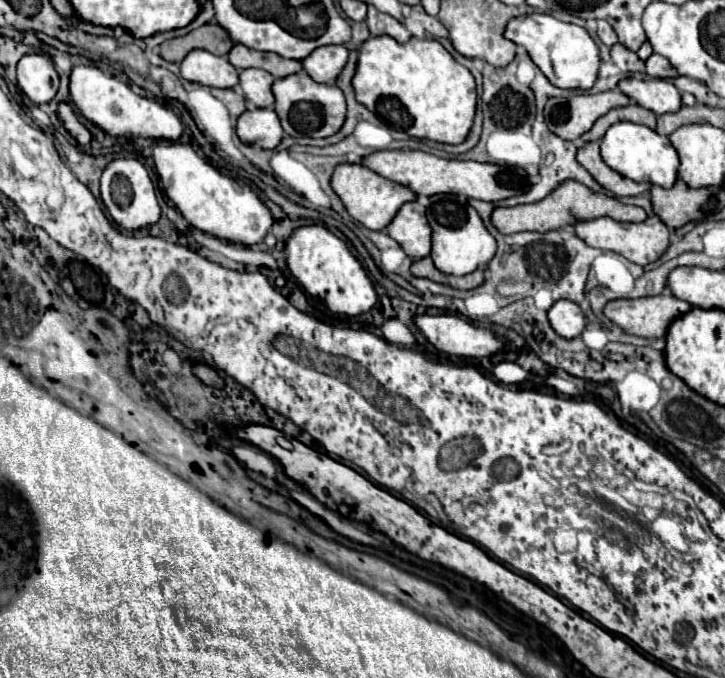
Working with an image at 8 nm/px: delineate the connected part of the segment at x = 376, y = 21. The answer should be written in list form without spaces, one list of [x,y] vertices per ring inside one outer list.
[[[369,6],[367,24],[369,24],[371,36],[387,34],[387,36],[395,38],[397,42],[407,42],[411,38],[411,32],[405,28],[405,24],[401,24],[397,18],[393,18],[385,12],[379,12],[375,6]]]

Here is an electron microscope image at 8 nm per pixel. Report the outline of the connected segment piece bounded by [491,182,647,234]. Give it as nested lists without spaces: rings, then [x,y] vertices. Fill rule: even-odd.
[[[563,182],[563,186],[557,186],[547,198],[535,204],[519,204],[513,208],[495,208],[491,220],[493,226],[501,234],[515,234],[515,232],[525,232],[525,230],[535,230],[535,232],[551,232],[551,230],[561,230],[563,226],[573,226],[583,220],[595,220],[601,216],[609,216],[617,222],[645,222],[647,212],[639,206],[627,206],[619,202],[613,196],[593,192],[581,182]]]

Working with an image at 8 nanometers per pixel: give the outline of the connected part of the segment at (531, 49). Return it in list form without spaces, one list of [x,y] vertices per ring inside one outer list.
[[[523,14],[519,18],[513,18],[507,28],[505,36],[513,40],[515,44],[525,46],[533,62],[541,68],[541,72],[555,84],[557,88],[581,88],[581,90],[591,90],[597,82],[599,76],[599,66],[601,66],[601,56],[595,40],[591,34],[577,26],[577,24],[567,24],[551,14]]]

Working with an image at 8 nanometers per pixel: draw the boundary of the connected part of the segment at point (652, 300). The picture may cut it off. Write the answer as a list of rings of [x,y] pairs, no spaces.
[[[661,294],[637,300],[611,300],[605,306],[605,316],[621,326],[627,334],[643,338],[665,338],[669,324],[689,310],[689,302]]]

